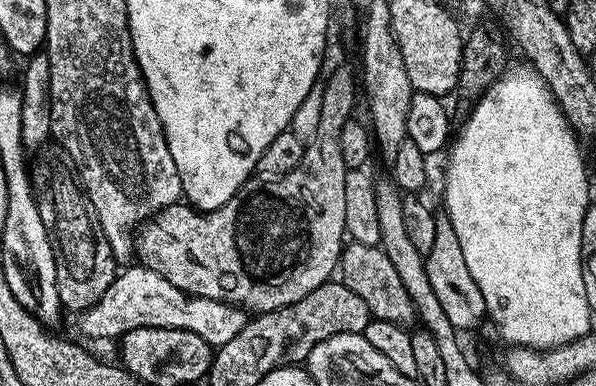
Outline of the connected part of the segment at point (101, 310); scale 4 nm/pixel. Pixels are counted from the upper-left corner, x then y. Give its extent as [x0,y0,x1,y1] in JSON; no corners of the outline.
[77,265,247,349]

